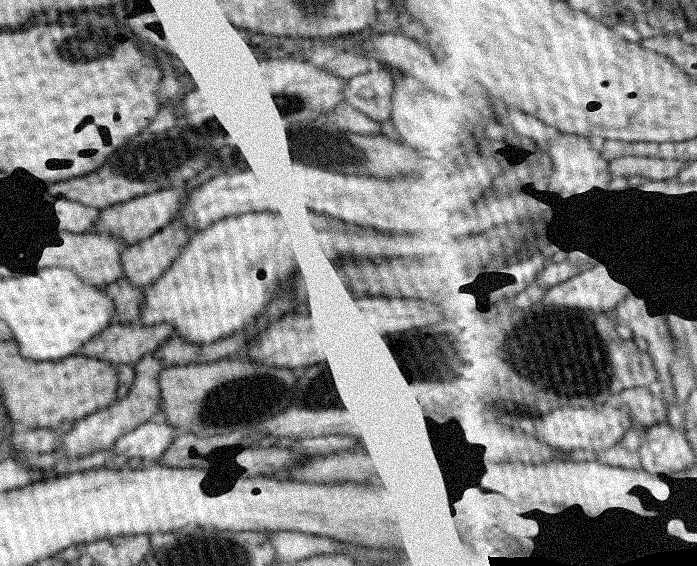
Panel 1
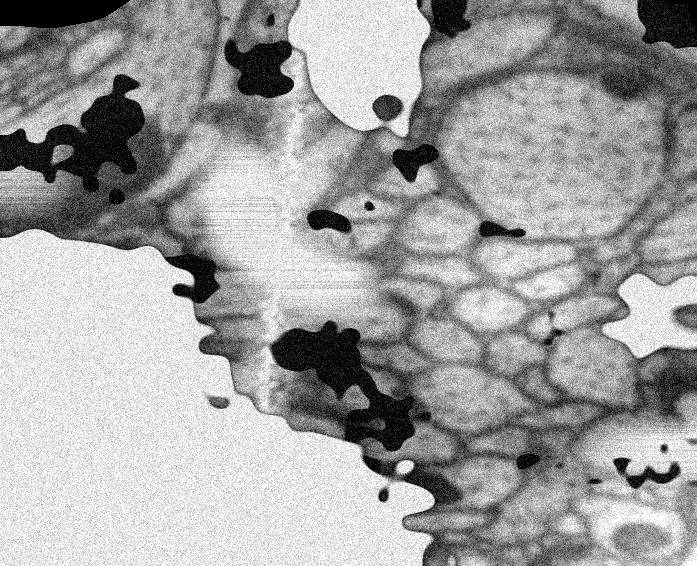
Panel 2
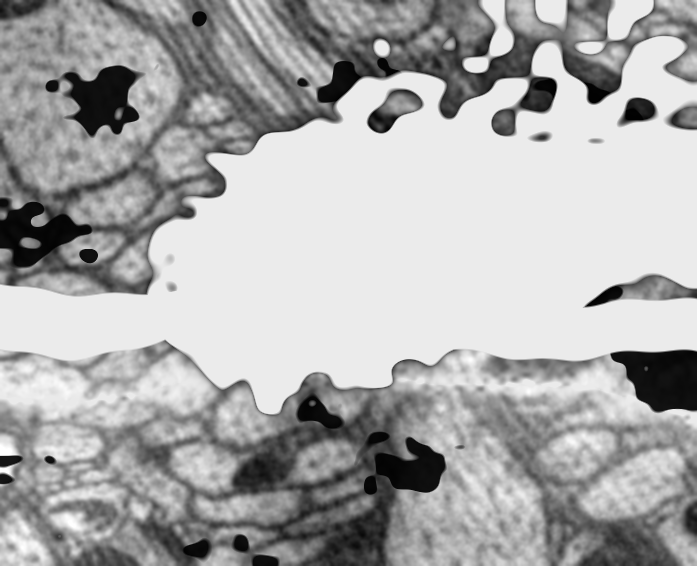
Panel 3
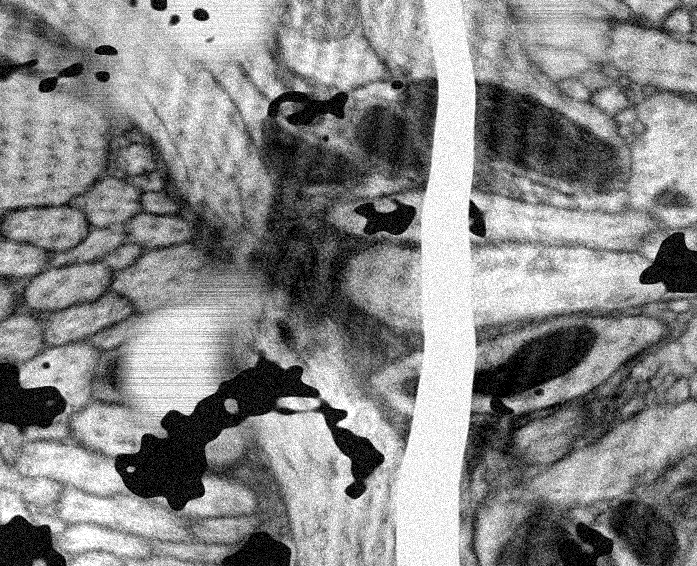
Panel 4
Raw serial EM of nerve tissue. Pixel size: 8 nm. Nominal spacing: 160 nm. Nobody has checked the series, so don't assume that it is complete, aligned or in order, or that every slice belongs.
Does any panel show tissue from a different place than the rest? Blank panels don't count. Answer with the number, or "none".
none

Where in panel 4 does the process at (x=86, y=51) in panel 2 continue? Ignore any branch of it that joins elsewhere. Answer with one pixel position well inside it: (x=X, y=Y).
(x=562, y=65)

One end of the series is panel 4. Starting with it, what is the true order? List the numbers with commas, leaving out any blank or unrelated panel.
4, 3, 2, 1

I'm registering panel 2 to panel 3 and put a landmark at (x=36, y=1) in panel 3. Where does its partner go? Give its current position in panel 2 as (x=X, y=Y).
(x=606, y=83)

